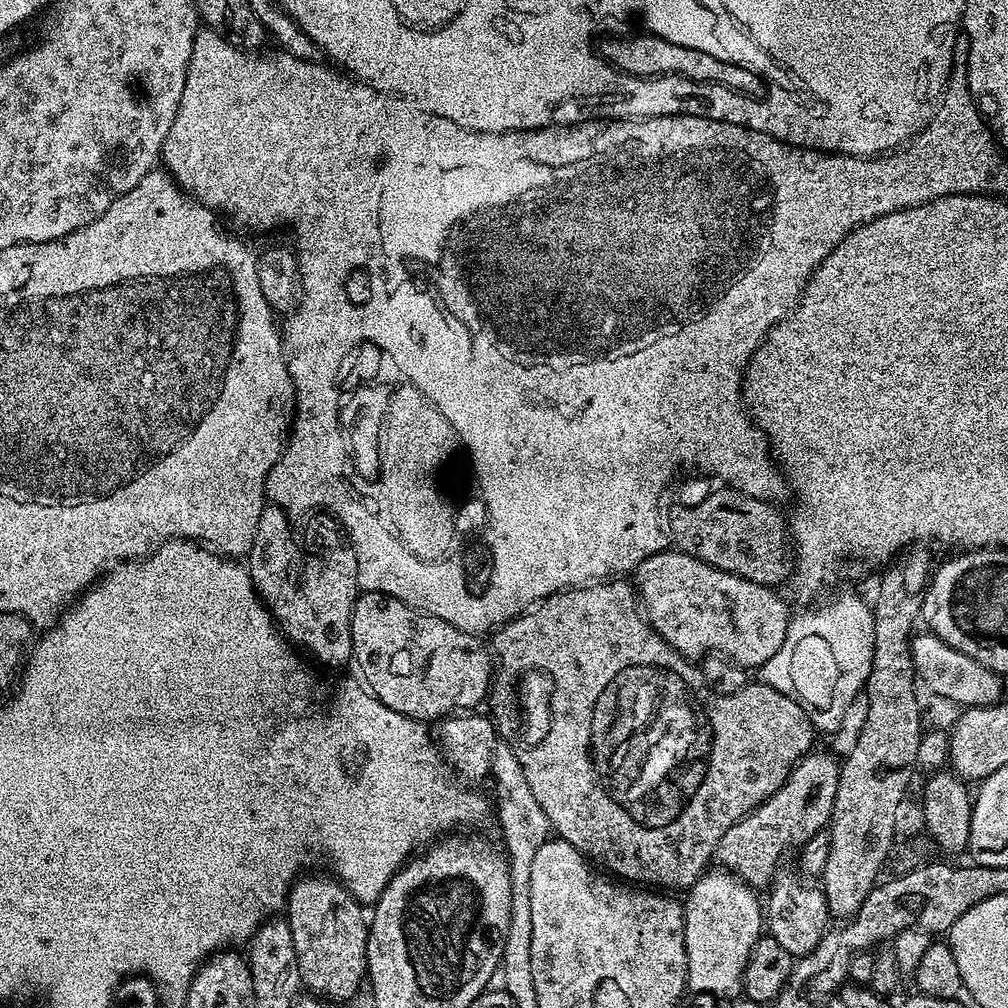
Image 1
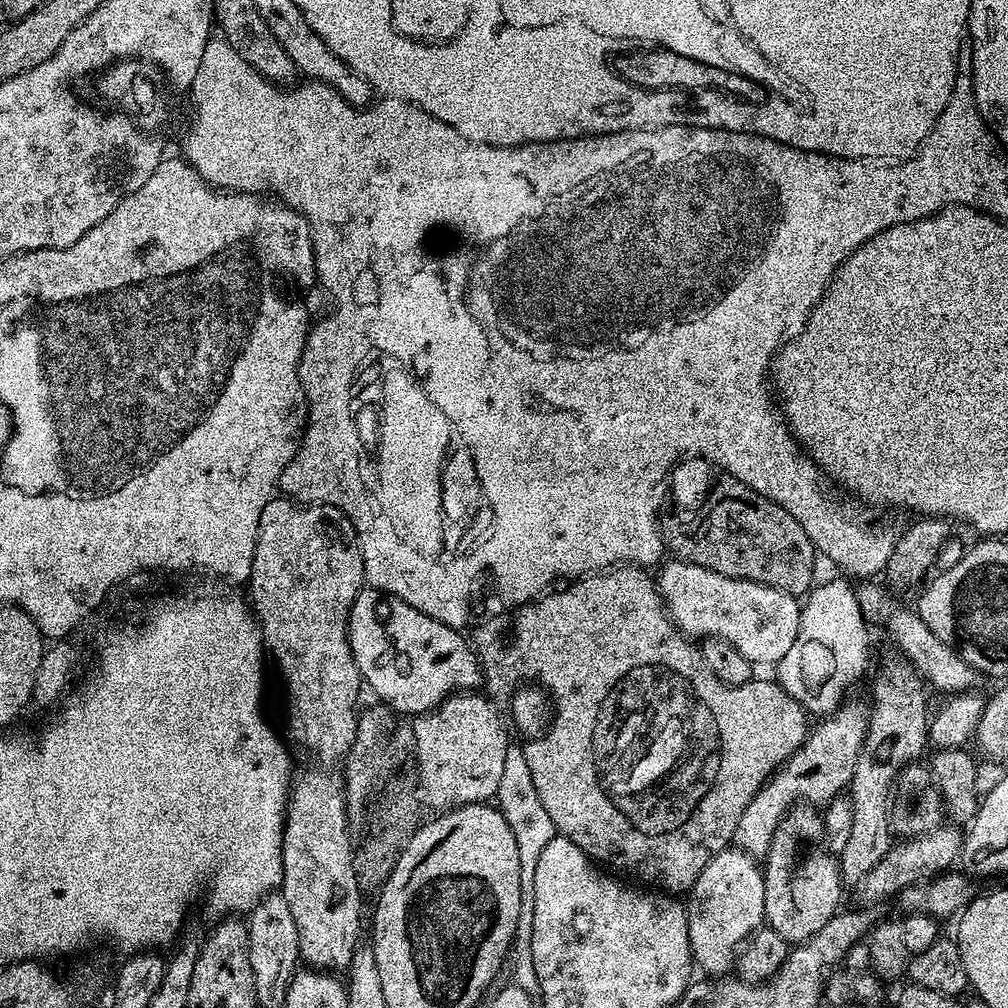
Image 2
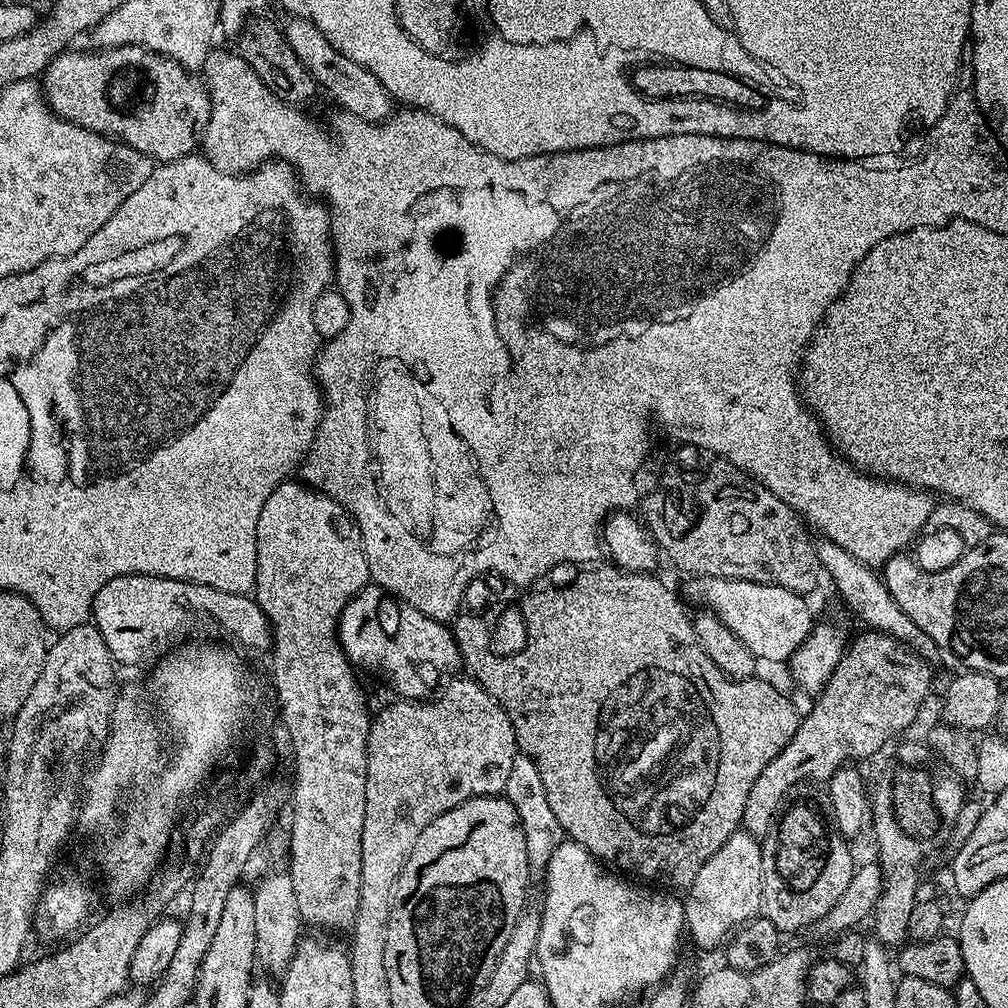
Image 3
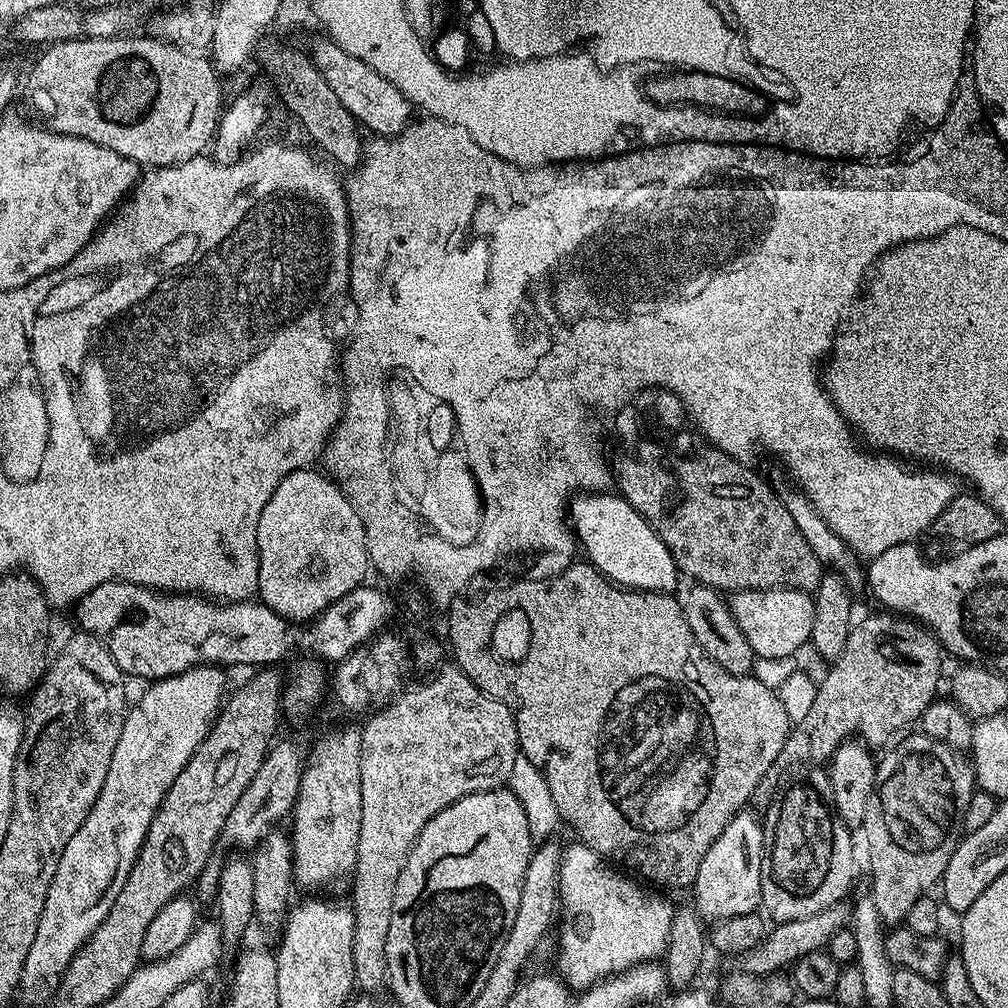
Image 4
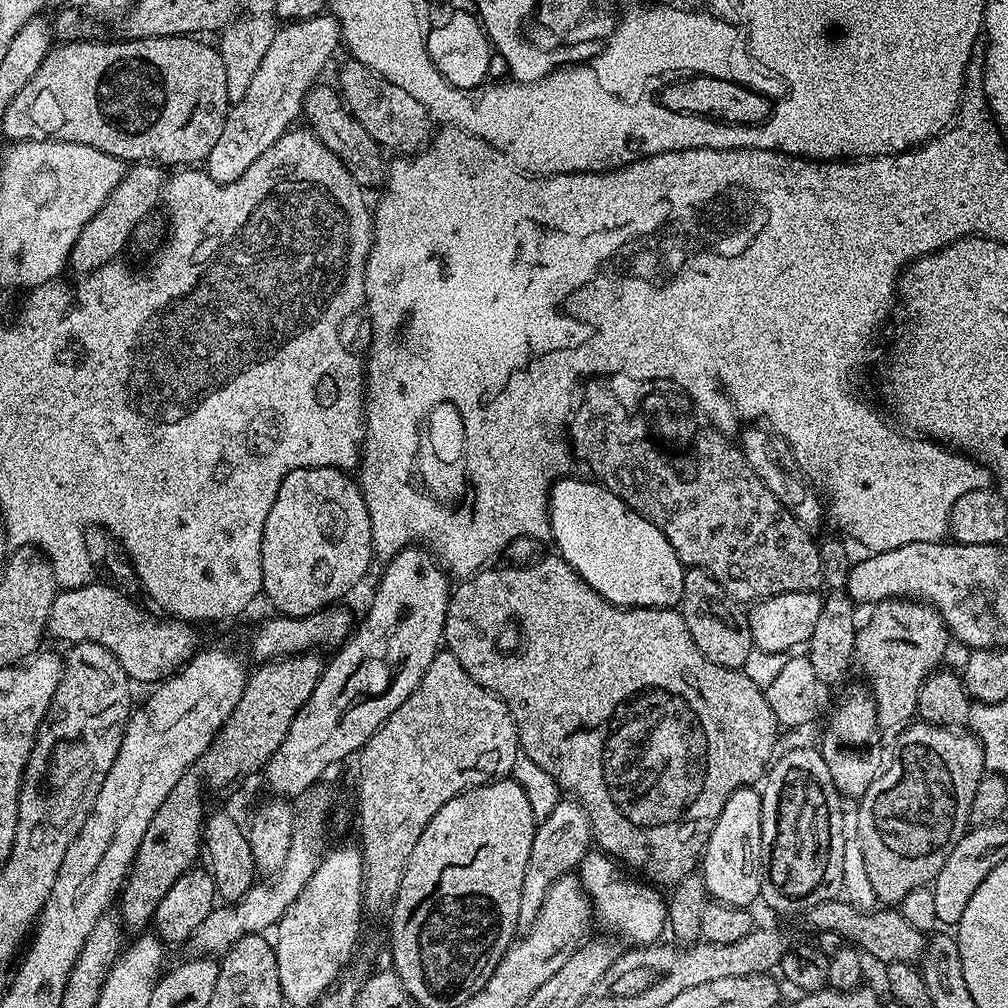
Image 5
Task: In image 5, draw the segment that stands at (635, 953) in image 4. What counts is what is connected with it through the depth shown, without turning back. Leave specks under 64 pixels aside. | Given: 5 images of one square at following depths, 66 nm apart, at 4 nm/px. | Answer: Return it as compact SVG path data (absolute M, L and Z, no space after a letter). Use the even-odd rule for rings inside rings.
M589 850L584 855L578 867L578 879L588 899L592 901L592 910L595 919L600 919L606 927L617 937L625 936L632 946L643 946L654 944L665 935L668 924L668 906L665 897L660 897L655 887L648 882L635 884L627 880L622 873L616 869L617 861L613 857L599 851Z

